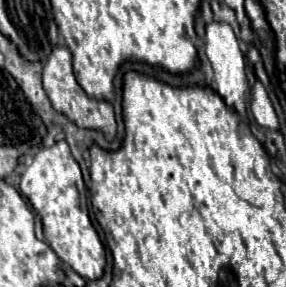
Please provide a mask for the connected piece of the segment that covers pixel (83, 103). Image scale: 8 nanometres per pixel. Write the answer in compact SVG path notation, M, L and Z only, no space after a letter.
M56 45L52 49L52 55L48 55L48 59L44 61L44 69L42 69L42 81L44 81L44 91L52 103L52 107L66 115L72 123L76 123L78 127L86 127L86 129L100 129L106 139L114 139L116 135L116 119L114 119L114 109L108 101L100 101L100 99L92 99L88 97L88 93L78 85L74 73L72 73L72 53L68 51L68 47L60 47Z

